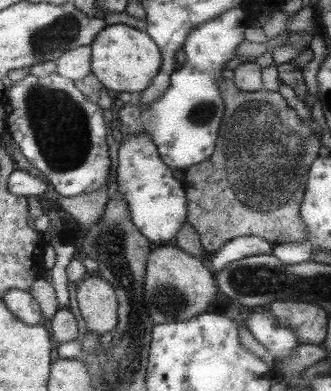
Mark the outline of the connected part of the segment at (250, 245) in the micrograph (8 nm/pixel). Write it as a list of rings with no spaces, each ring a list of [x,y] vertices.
[[[237,237],[230,240],[219,251],[212,253],[209,259],[214,271],[222,270],[232,261],[256,254],[270,254],[274,246],[270,246],[265,239],[260,237]]]

